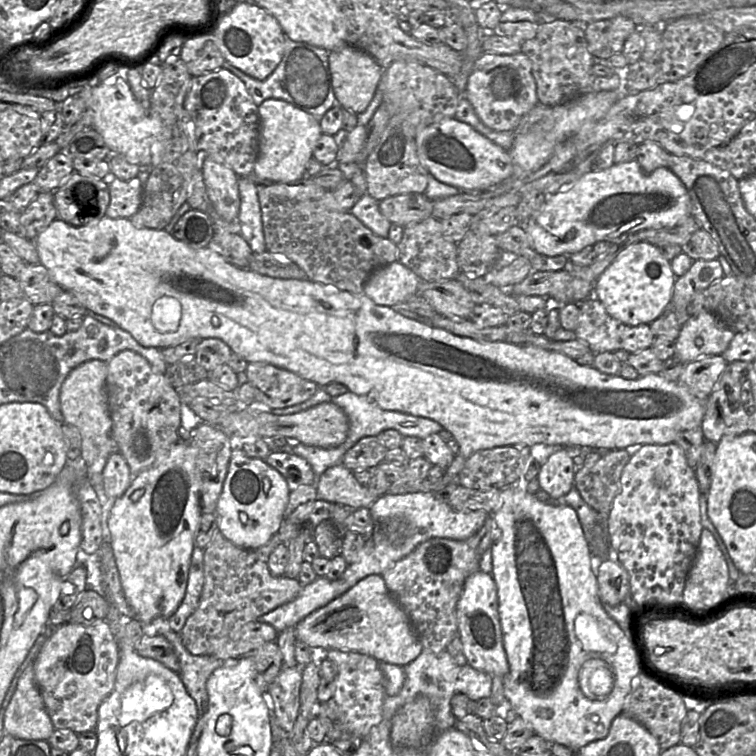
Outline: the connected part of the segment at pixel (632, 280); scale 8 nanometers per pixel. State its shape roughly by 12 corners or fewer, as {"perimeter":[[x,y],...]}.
{"perimeter":[[633,243],[593,295],[623,324],[650,324],[676,278],[659,247]]}

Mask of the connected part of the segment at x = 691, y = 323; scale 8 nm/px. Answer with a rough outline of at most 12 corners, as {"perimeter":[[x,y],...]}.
{"perimeter":[[711,312],[682,325],[674,358],[721,355],[735,331]]}

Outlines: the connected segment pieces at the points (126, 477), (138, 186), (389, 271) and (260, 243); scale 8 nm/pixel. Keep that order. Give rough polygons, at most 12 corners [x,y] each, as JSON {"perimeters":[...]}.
{"perimeters":[[[115,449],[103,470],[107,496],[119,498],[133,475]],[[109,172],[110,202],[105,216],[130,218],[140,208],[143,184]],[[395,261],[375,269],[363,293],[378,305],[403,305],[422,280]],[[239,177],[239,234],[253,253],[266,251],[257,188]]]}

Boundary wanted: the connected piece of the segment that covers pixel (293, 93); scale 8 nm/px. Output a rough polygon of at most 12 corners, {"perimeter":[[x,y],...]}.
{"perimeter":[[286,38],[265,80],[226,60],[257,106],[283,100],[320,122],[336,105],[324,48]]}

